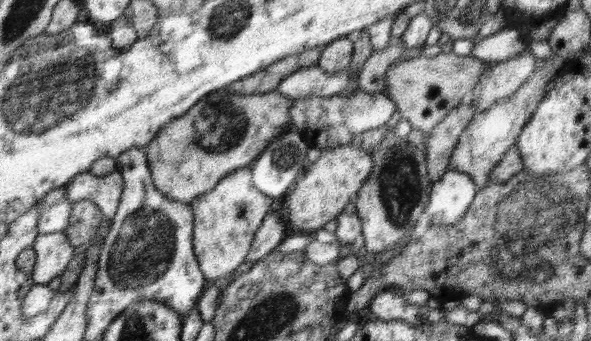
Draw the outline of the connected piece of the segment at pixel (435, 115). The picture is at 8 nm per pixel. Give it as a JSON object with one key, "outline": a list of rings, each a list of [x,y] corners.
{"outline":[[[453,51],[431,58],[422,54],[391,65],[385,73],[387,87],[383,93],[393,99],[401,119],[407,119],[413,130],[423,131],[429,136],[433,128],[451,114],[453,109],[466,102],[481,75],[492,65],[471,55],[457,56]]]}

